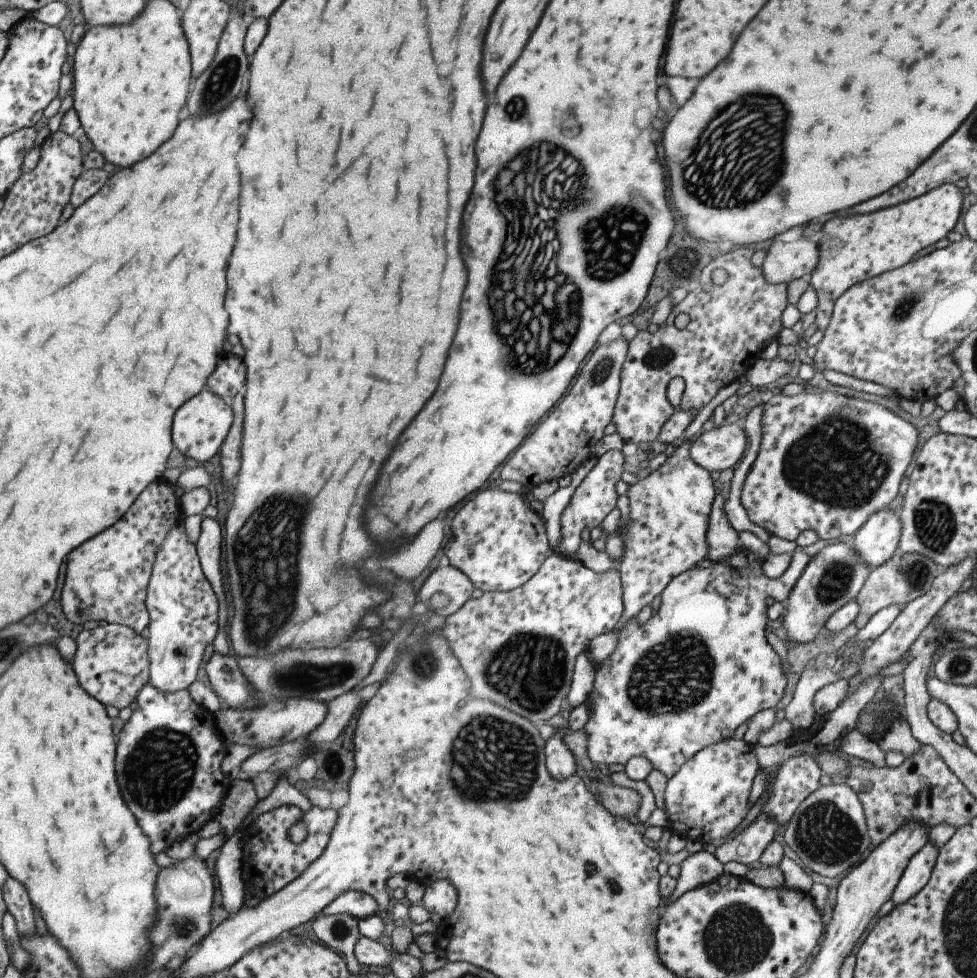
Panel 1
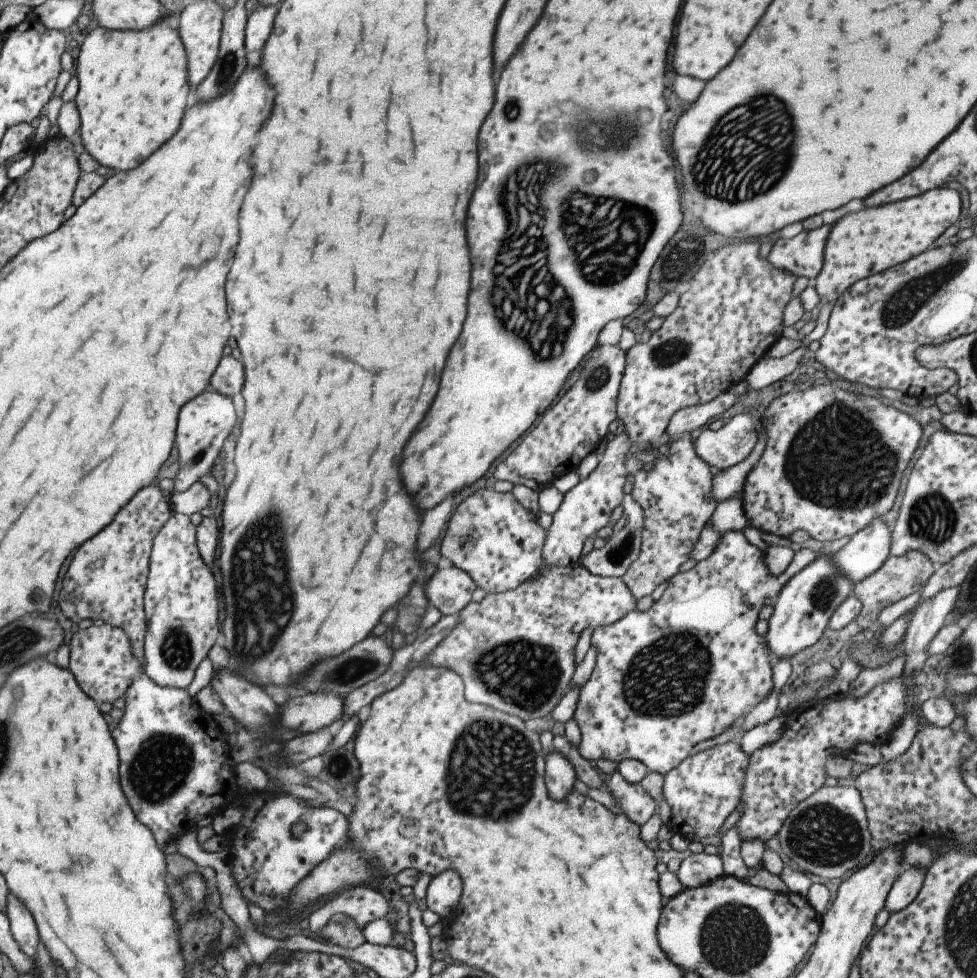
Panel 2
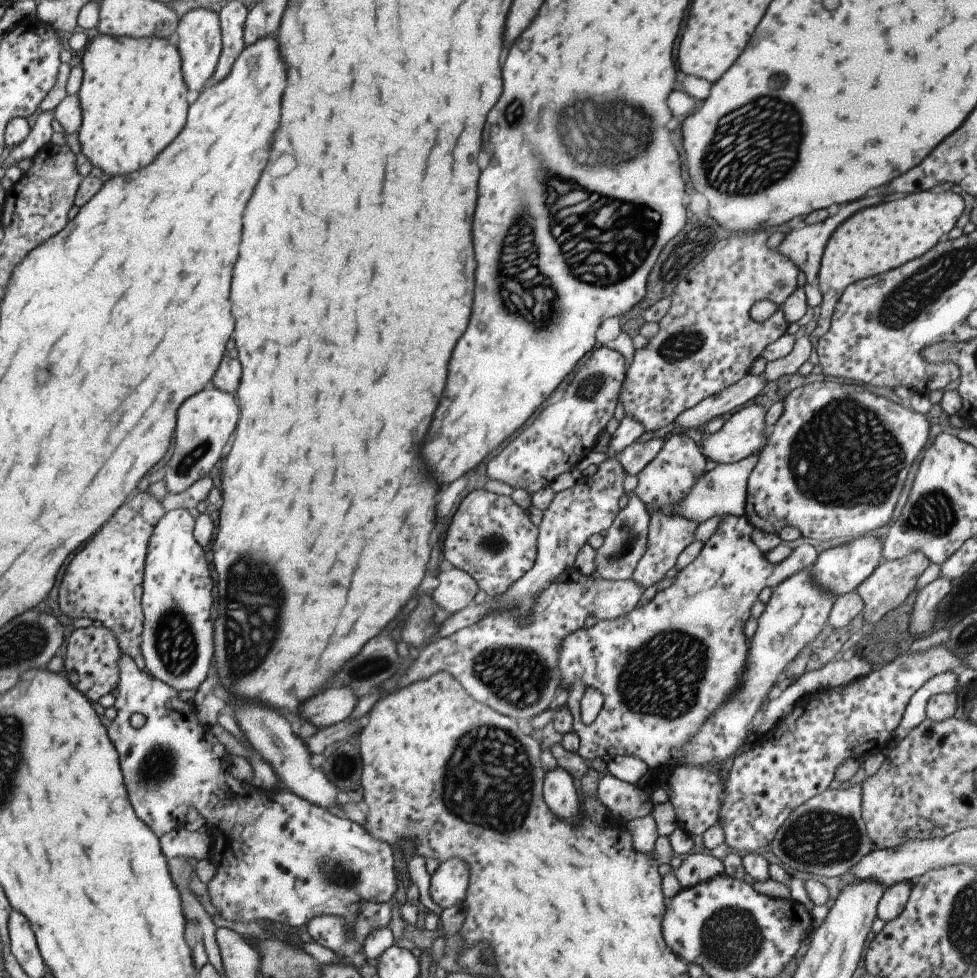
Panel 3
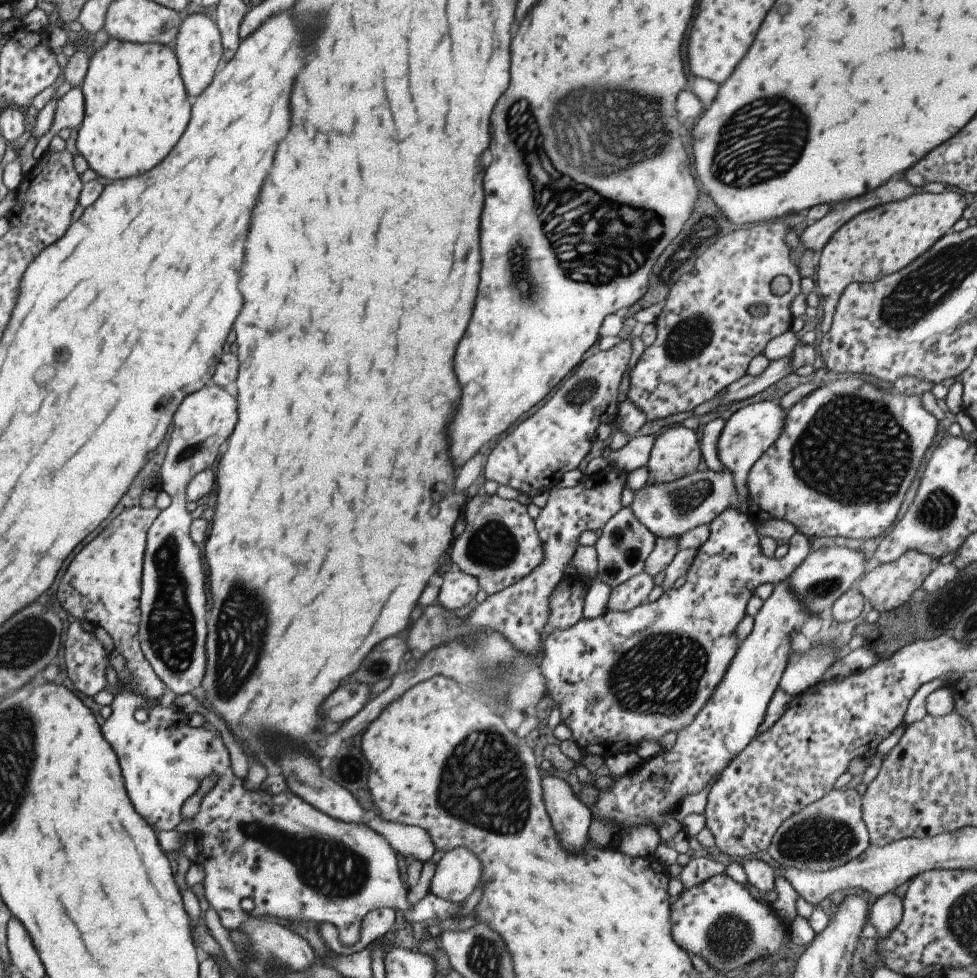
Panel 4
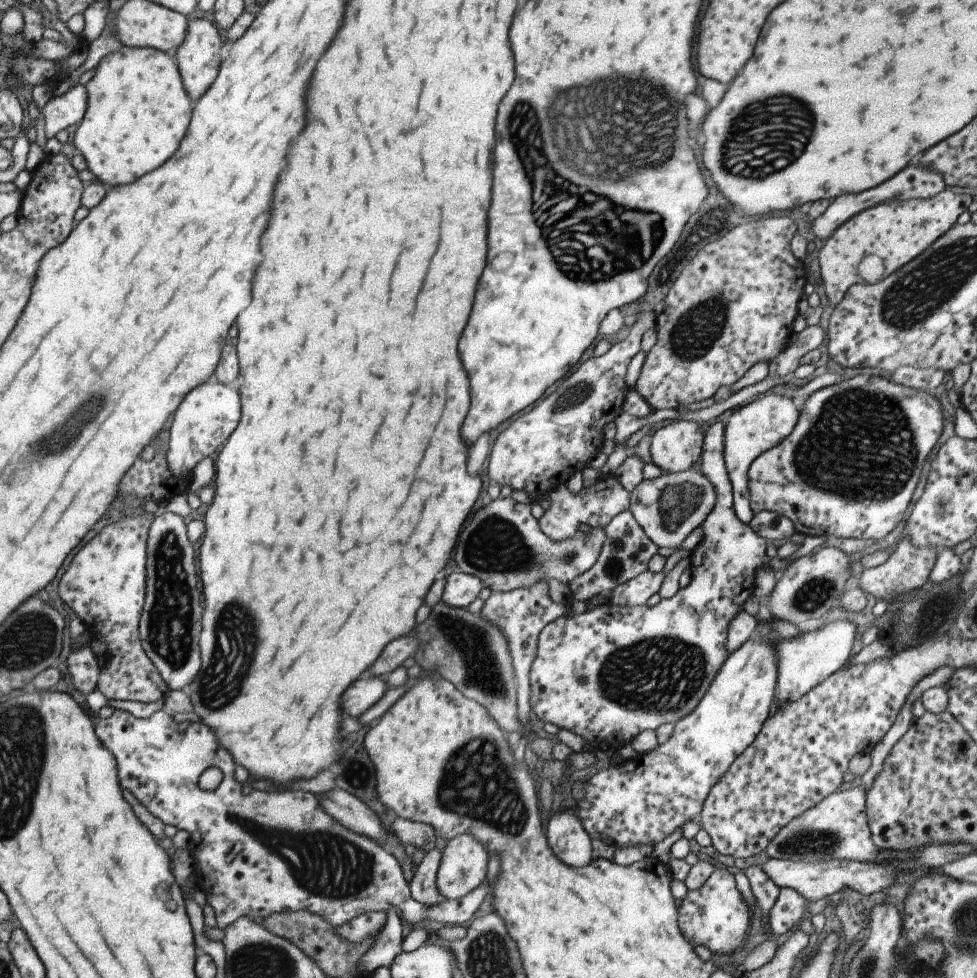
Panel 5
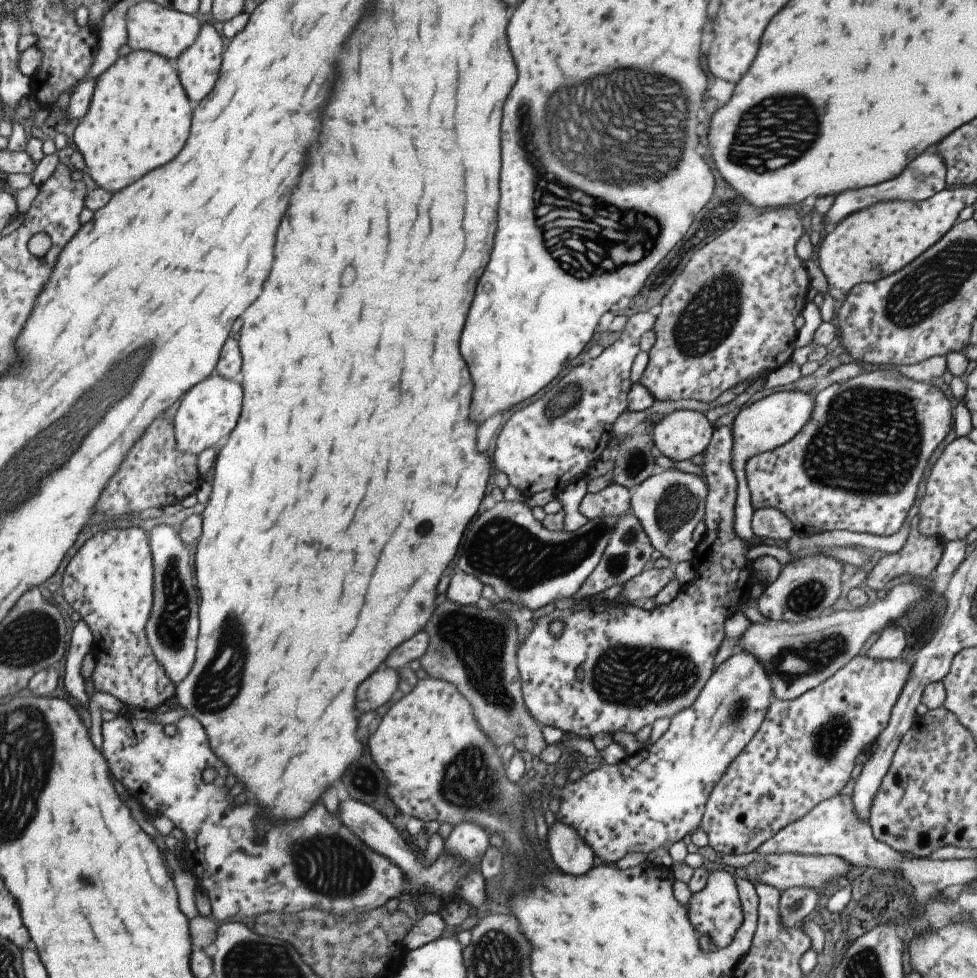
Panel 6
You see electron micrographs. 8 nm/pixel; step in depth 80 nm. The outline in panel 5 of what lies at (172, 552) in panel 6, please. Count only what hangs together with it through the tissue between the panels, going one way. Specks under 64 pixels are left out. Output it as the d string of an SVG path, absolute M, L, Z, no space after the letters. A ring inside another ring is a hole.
M159 511L146 534L144 603L138 620L138 639L169 691L184 690L199 672L199 596L195 550L187 538L185 522L173 512Z

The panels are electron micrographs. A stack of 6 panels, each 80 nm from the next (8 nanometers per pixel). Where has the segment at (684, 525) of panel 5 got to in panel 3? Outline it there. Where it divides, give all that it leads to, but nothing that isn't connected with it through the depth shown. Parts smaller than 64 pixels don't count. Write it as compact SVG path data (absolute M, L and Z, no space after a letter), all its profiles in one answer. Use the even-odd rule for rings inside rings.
M758 454L743 457L734 463L716 464L715 468L705 471L705 474L696 480L684 499L672 507L672 515L681 515L693 519L697 524L721 514L741 516L744 514L744 500L746 497L746 480L751 469L758 461Z

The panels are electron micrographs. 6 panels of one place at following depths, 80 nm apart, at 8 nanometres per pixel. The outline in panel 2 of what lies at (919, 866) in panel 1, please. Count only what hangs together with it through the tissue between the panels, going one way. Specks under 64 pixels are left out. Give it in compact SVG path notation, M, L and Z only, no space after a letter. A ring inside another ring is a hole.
M925 867L902 868L891 885L884 902L884 908L889 911L889 914L901 910L917 896L925 873Z

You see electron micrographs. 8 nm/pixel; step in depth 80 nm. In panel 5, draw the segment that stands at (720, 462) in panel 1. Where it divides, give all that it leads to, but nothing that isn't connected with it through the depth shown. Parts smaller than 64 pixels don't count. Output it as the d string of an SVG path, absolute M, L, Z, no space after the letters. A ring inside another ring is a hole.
M767 394L757 397L738 407L730 416L724 426L723 460L732 490L732 503L735 514L745 523L753 516L748 497L747 471L749 465L759 454L778 445L788 432L791 432L799 410L793 406L790 399Z

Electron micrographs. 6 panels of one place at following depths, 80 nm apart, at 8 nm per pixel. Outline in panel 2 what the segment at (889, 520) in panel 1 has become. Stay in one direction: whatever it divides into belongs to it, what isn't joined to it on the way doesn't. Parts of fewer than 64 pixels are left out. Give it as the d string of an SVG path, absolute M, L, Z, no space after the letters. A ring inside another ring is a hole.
M882 517L874 518L864 529L851 535L849 541L841 549L829 556L838 566L837 570L841 571L855 584L855 582L863 580L873 571L876 571L883 564L883 561L890 556L891 533Z

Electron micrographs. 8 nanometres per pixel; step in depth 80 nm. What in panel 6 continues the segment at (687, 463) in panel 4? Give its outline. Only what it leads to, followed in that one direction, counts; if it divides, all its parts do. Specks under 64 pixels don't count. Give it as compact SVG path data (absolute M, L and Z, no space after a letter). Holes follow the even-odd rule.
M673 411L655 420L650 439L661 455L681 462L704 452L712 429L704 413Z

